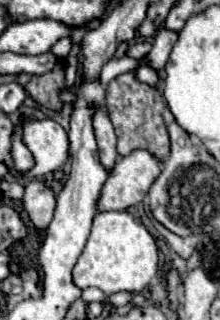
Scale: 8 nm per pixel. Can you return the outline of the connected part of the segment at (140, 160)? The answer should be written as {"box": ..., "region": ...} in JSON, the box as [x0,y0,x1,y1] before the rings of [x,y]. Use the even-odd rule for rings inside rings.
{"box":[101,149,161,211],"region":[[[145,149],[121,157],[103,185],[101,211],[123,211],[143,201],[149,187],[161,173],[161,161]]]}

